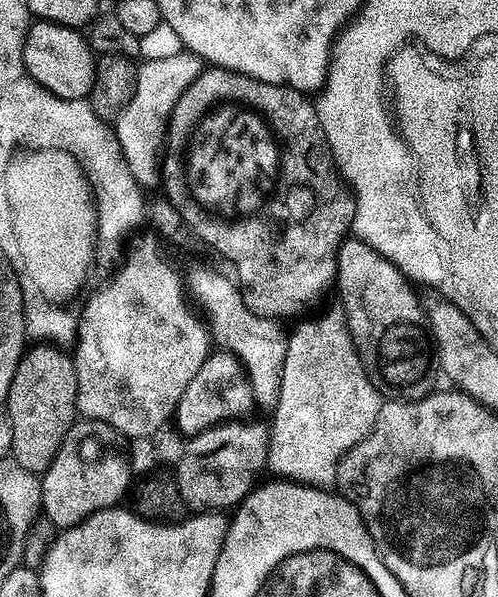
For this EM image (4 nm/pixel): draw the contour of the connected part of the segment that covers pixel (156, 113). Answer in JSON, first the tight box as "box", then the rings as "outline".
{"box":[115,53,203,180],"outline":[[[180,53],[165,54],[162,58],[149,58],[137,66],[135,92],[127,108],[123,108],[121,115],[115,119],[115,133],[121,155],[125,158],[127,168],[131,168],[131,176],[138,180],[158,177],[159,153],[163,148],[162,131],[166,129],[169,117],[173,115],[175,104],[179,104],[179,96],[187,92],[189,85],[201,75],[203,69],[198,54]]]}

